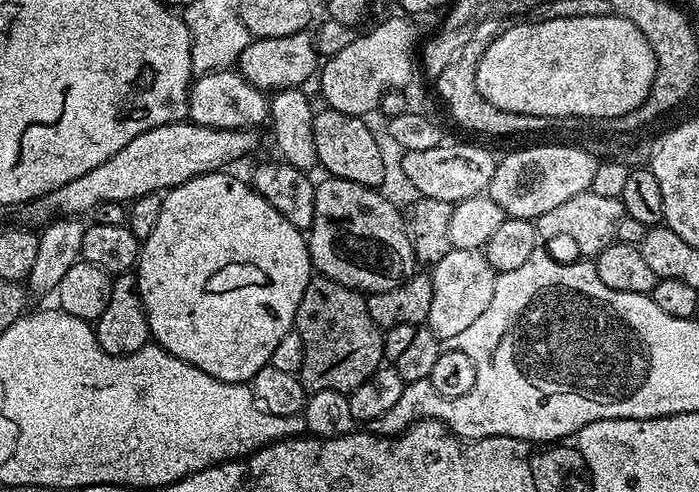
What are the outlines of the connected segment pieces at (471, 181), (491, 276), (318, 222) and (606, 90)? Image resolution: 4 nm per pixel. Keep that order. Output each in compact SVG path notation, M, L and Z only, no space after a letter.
M441 142L430 150L414 150L404 152L400 160L400 172L417 188L417 193L426 198L438 198L438 202L450 202L452 205L462 202L466 198L474 198L487 193L490 182L494 178L494 170L498 163L497 157L492 157L492 152L488 148L483 148L480 142L465 145L460 152L456 151L450 142Z
M453 247L446 254L446 258L442 258L442 262L431 265L430 275L434 286L434 298L430 301L430 314L426 326L440 341L455 341L456 336L462 334L462 330L467 330L484 313L486 306L490 306L490 298L494 298L494 282L498 274L492 263L484 257L481 249L458 250Z
M324 178L316 184L314 222L306 239L313 269L319 275L365 294L394 290L414 275L418 265L405 217L380 194L349 180Z
M613 14L513 24L516 24L513 28L505 27L500 35L492 38L476 64L478 90L494 106L530 116L582 116L590 120L609 120L632 112L650 94L656 72L655 52L642 30L626 18Z

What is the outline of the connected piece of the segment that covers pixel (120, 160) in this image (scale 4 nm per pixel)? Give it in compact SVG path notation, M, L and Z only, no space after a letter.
M191 122L151 128L126 142L126 146L102 162L102 166L94 166L90 174L82 174L82 178L74 178L74 182L58 186L58 190L19 205L19 223L24 226L44 226L57 217L76 218L81 215L79 212L91 213L101 200L131 202L151 192L163 193L169 188L177 188L195 176L227 169L232 166L228 164L250 155L260 144L258 133L256 128L207 128Z

